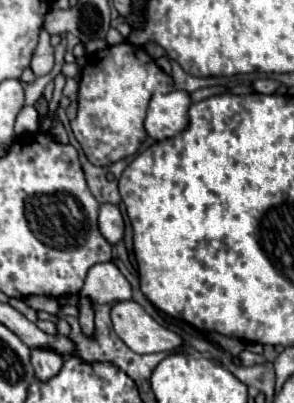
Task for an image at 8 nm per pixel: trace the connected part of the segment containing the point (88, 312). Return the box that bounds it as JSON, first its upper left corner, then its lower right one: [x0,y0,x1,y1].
[80,299,94,337]

